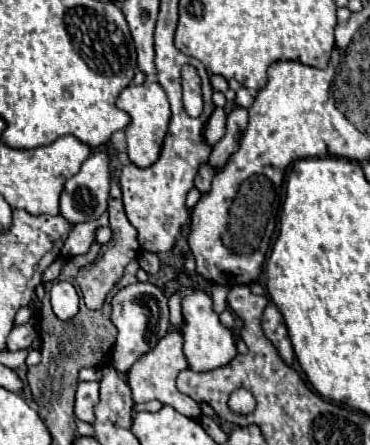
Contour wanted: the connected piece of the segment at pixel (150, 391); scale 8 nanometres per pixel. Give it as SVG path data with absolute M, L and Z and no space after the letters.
M170 330L168 336L164 336L164 340L160 340L160 344L156 344L156 348L152 352L148 352L148 356L142 356L128 372L128 384L132 384L134 402L142 404L148 400L160 400L162 404L172 406L176 412L180 412L188 418L194 418L194 420L200 418L202 412L200 412L198 404L190 396L178 392L178 388L176 388L176 376L178 376L178 372L182 372L186 368L188 368L188 360L182 352L182 334Z

